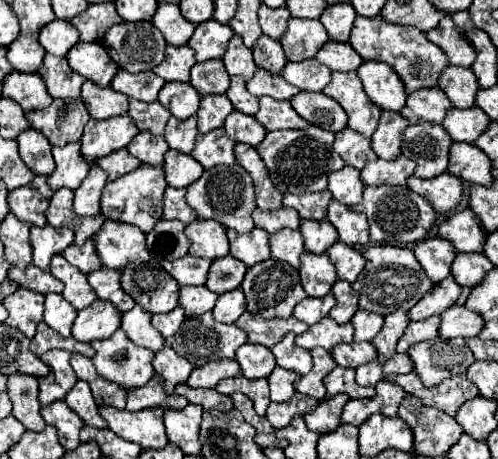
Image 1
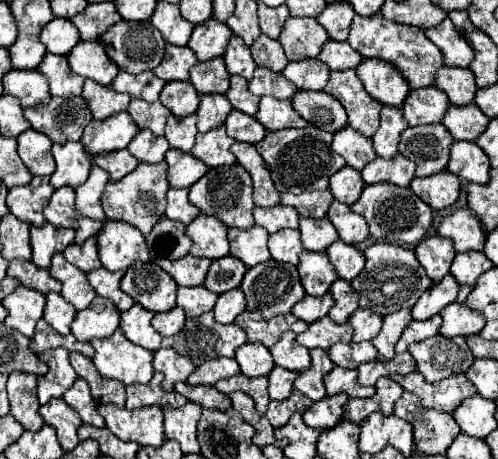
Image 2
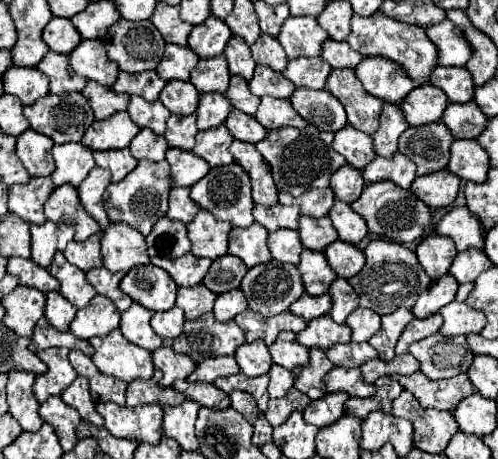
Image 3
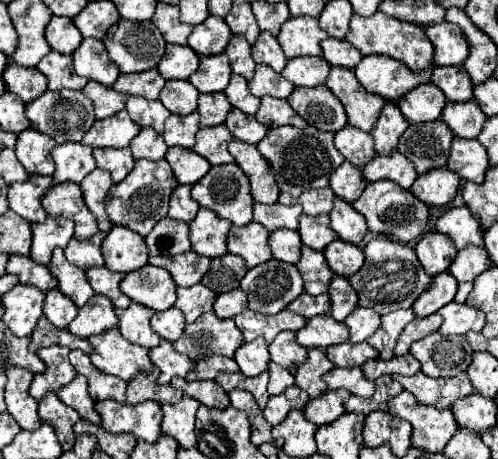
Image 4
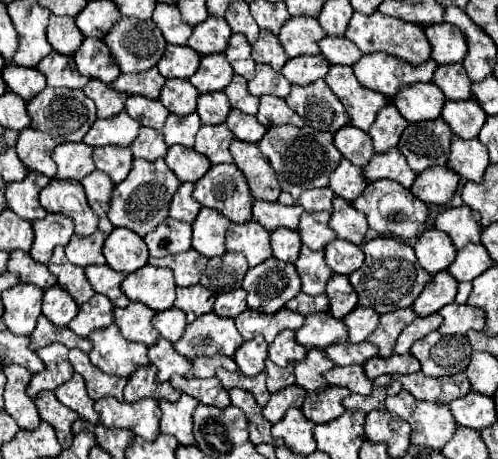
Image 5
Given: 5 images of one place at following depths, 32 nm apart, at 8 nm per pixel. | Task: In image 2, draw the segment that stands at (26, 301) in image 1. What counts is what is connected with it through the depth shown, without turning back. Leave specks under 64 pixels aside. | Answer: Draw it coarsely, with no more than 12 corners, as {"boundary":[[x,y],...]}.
{"boundary":[[18,286],[2,300],[4,324],[34,336],[46,296]]}

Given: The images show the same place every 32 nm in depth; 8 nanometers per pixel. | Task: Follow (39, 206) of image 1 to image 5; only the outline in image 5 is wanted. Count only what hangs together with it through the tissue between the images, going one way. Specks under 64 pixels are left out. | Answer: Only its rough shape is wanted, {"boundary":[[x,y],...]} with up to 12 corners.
{"boundary":[[28,172],[6,184],[6,204],[24,220],[46,216],[38,194],[48,176]]}

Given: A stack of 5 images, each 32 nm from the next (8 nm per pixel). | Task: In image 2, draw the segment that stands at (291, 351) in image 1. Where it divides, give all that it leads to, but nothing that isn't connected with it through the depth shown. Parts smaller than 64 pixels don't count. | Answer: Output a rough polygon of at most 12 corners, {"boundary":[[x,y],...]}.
{"boundary":[[284,332],[270,348],[274,362],[304,372],[310,352],[296,344],[294,332]]}

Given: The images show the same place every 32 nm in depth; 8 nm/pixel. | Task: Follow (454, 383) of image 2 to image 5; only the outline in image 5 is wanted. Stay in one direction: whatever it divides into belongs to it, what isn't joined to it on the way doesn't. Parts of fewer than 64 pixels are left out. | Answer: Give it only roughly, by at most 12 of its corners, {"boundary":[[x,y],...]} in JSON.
{"boundary":[[394,374],[414,398],[442,406],[472,390],[466,374]]}

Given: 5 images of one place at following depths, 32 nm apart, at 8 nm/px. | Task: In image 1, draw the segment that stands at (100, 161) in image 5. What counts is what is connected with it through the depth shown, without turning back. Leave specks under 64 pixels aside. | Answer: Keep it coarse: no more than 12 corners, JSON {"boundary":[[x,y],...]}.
{"boundary":[[126,148],[96,162],[110,182],[136,170],[136,160]]}

